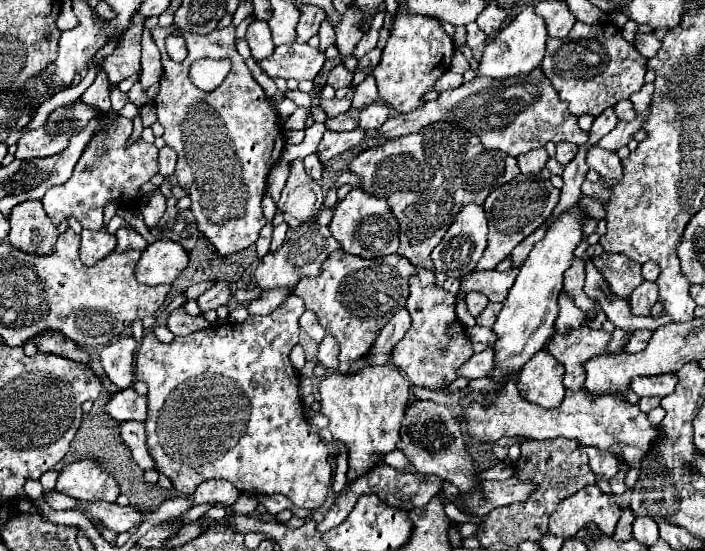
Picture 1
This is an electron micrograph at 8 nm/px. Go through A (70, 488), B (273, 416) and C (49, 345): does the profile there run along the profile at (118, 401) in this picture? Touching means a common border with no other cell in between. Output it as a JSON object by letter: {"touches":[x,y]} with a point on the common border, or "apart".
{"A":"apart","B":{"touches":[147,408]},"C":"apart"}

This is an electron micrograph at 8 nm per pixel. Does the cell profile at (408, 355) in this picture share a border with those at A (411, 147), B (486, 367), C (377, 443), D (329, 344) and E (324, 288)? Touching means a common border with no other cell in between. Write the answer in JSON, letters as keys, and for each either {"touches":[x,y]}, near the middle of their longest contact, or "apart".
{"A":{"touches":[425,267]},"B":{"touches":[463,364]},"C":{"touches":[400,371]},"D":"apart","E":{"touches":[410,287]}}

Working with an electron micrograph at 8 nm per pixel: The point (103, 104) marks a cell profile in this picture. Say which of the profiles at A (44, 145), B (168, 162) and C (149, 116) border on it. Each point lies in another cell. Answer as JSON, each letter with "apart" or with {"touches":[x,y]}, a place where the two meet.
{"A":{"touches":[85,103]},"B":"apart","C":"apart"}

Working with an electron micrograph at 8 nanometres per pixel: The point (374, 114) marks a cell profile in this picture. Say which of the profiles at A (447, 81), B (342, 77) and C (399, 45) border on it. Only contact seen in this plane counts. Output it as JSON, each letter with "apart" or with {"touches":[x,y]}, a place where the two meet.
{"A":"apart","B":"apart","C":{"touches":[384,103]}}

